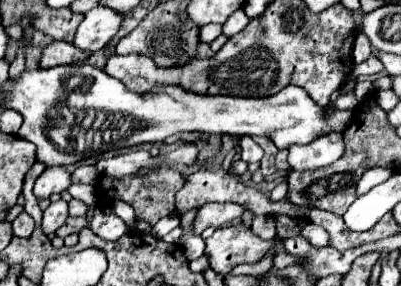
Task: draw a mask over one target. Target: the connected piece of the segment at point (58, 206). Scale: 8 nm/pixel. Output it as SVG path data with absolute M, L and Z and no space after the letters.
M64 200L52 202L42 214L42 232L46 236L52 236L64 224L66 218L68 218L68 204Z

